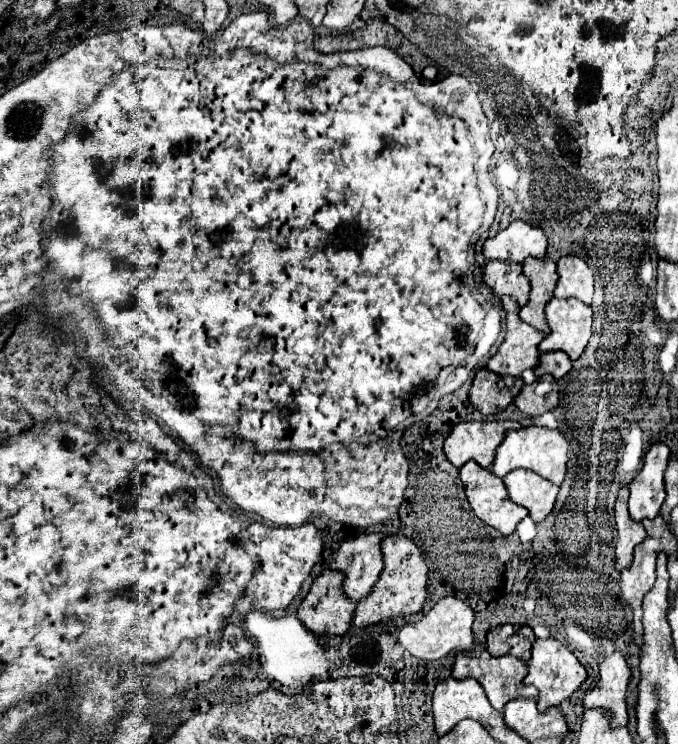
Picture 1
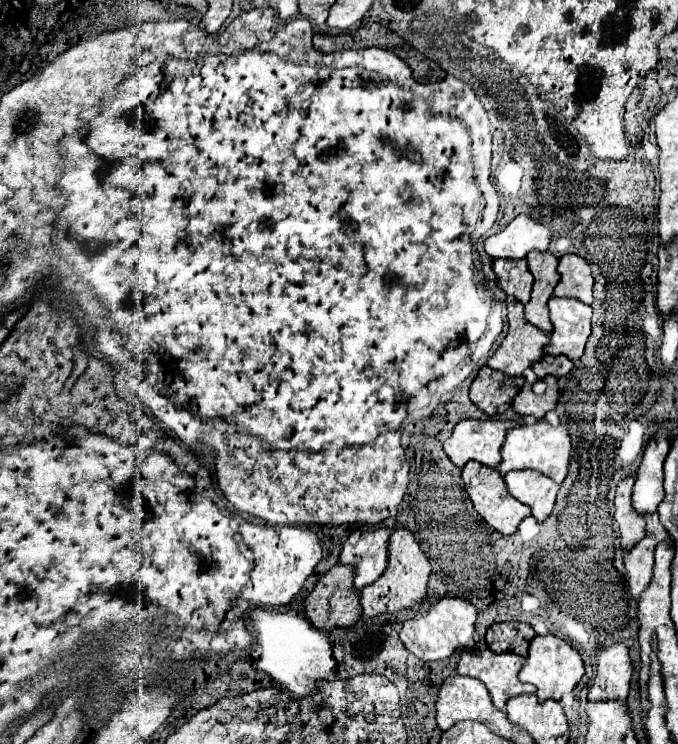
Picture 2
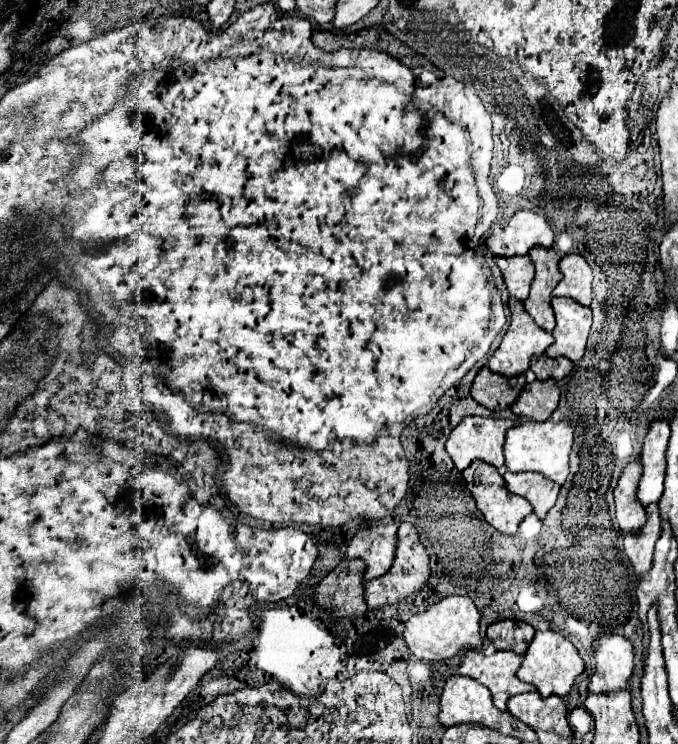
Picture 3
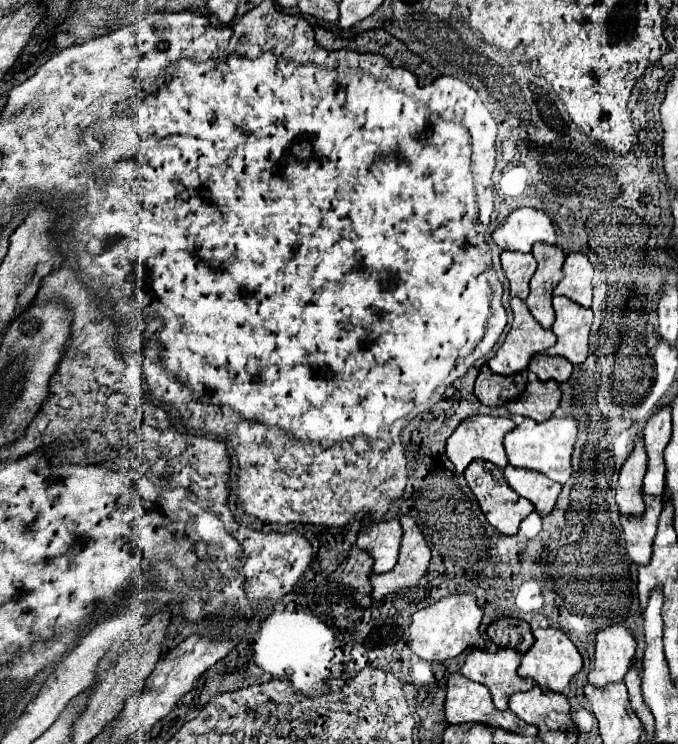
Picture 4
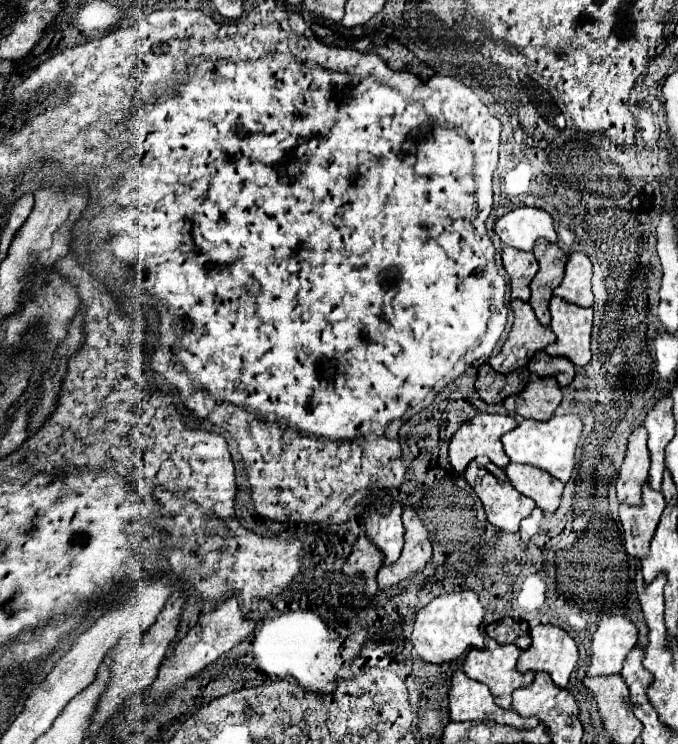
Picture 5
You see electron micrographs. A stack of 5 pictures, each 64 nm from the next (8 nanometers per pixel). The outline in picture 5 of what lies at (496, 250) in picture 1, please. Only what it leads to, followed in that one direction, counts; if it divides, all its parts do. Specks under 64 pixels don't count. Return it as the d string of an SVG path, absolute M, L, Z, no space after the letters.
M522 206L506 216L502 216L494 232L506 246L514 246L518 250L532 250L538 238L546 238L548 242L556 242L556 232L552 226L552 218L548 212L540 208Z

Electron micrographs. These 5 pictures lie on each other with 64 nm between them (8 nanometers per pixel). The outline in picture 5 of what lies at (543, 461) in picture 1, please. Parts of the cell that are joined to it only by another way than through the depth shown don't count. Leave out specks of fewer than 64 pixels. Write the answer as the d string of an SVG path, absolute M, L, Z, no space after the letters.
M574 414L552 416L546 422L528 418L528 420L522 420L512 432L504 434L502 444L504 444L504 450L510 458L510 462L536 466L536 468L548 472L550 476L558 478L560 482L566 482L574 470L574 452L576 452L580 432L582 432L582 420Z

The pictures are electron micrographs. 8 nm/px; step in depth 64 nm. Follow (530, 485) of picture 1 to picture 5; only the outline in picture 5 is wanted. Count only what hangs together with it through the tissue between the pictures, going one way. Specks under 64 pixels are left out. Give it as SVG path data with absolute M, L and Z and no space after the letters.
M508 464L506 466L506 476L510 484L524 496L532 498L536 506L544 512L550 514L558 508L562 488L564 484L546 472L540 472L534 466L528 464Z

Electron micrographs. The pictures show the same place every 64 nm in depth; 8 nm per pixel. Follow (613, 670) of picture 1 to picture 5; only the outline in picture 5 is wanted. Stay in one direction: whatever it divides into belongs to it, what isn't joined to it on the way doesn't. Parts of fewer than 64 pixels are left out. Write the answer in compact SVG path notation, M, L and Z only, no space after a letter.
M604 614L592 638L592 662L588 676L612 676L622 672L624 658L636 646L636 626L622 614Z

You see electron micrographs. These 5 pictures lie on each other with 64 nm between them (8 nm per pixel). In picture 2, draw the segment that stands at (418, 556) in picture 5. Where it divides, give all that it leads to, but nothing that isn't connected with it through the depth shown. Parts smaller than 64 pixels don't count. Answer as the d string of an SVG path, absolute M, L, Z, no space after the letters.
M394 530L388 542L388 568L384 574L372 582L368 588L360 594L362 604L362 618L374 618L380 614L392 614L398 610L408 610L416 604L420 604L426 596L426 584L430 576L430 564L420 550L418 542L408 530Z

